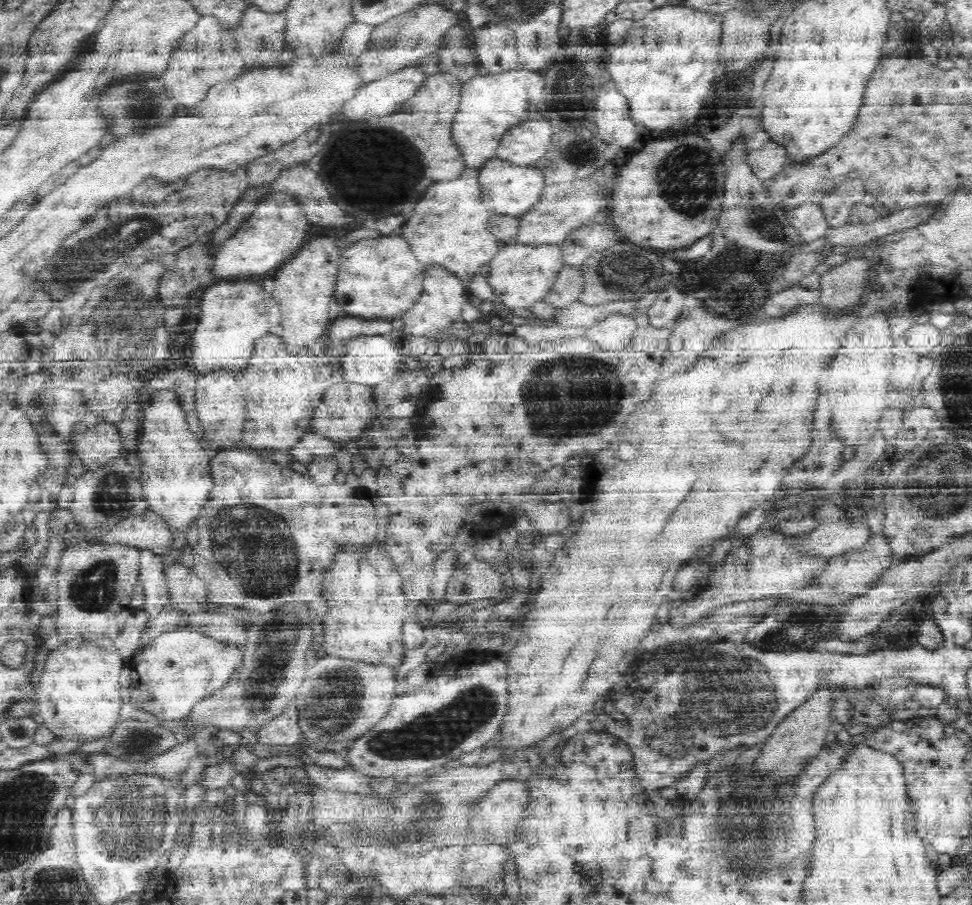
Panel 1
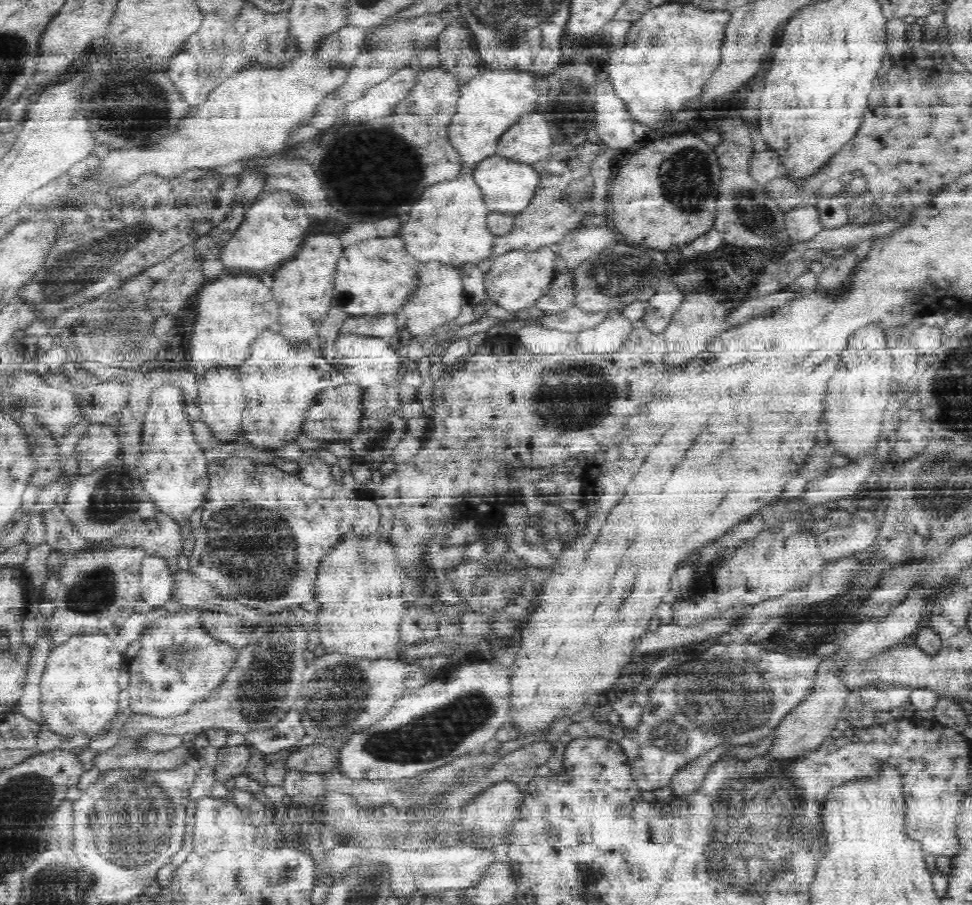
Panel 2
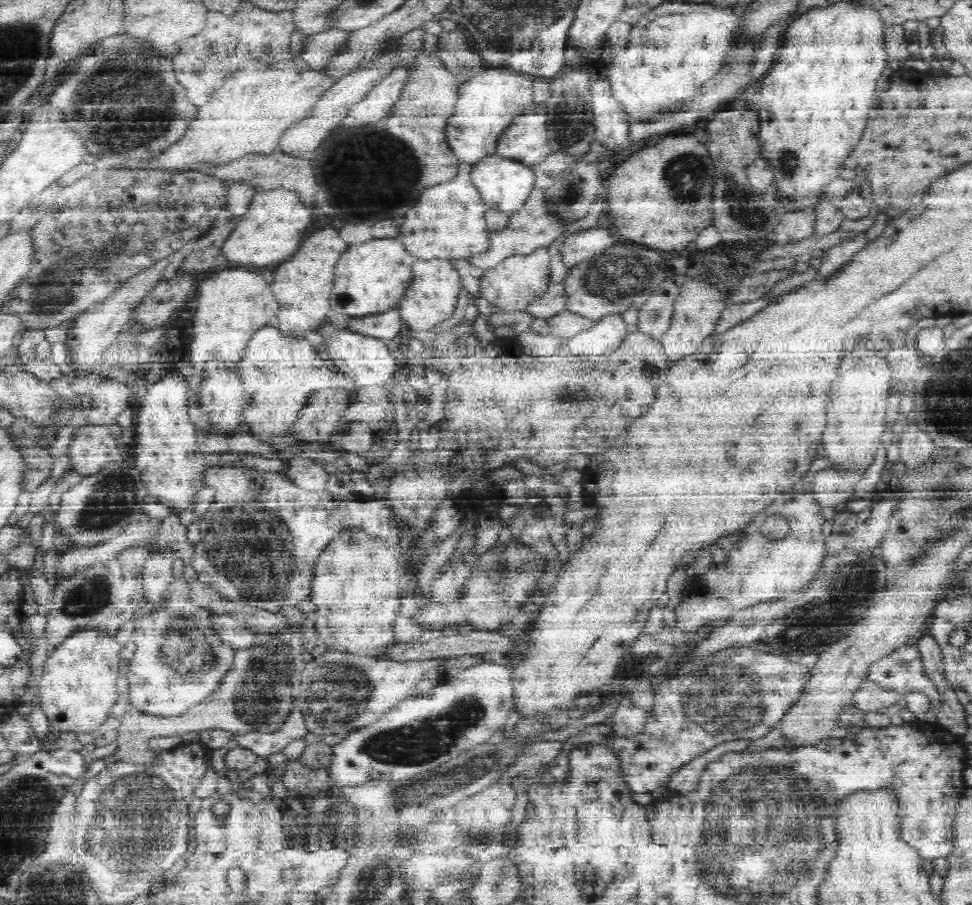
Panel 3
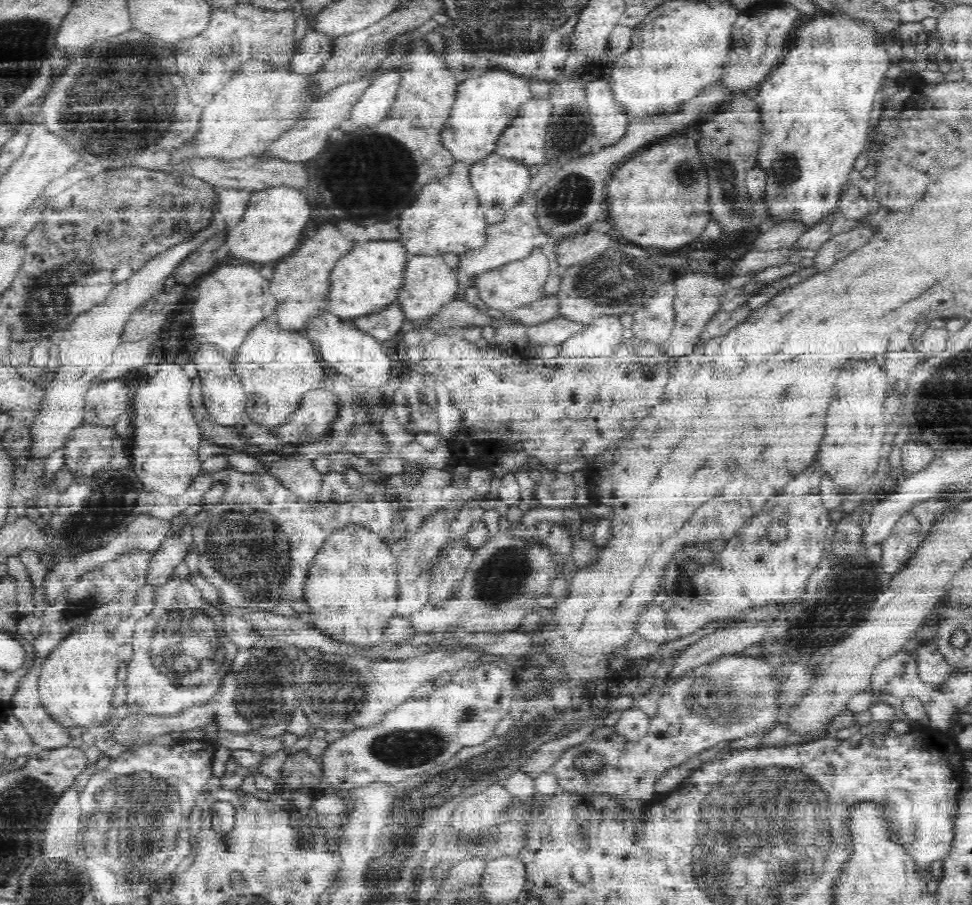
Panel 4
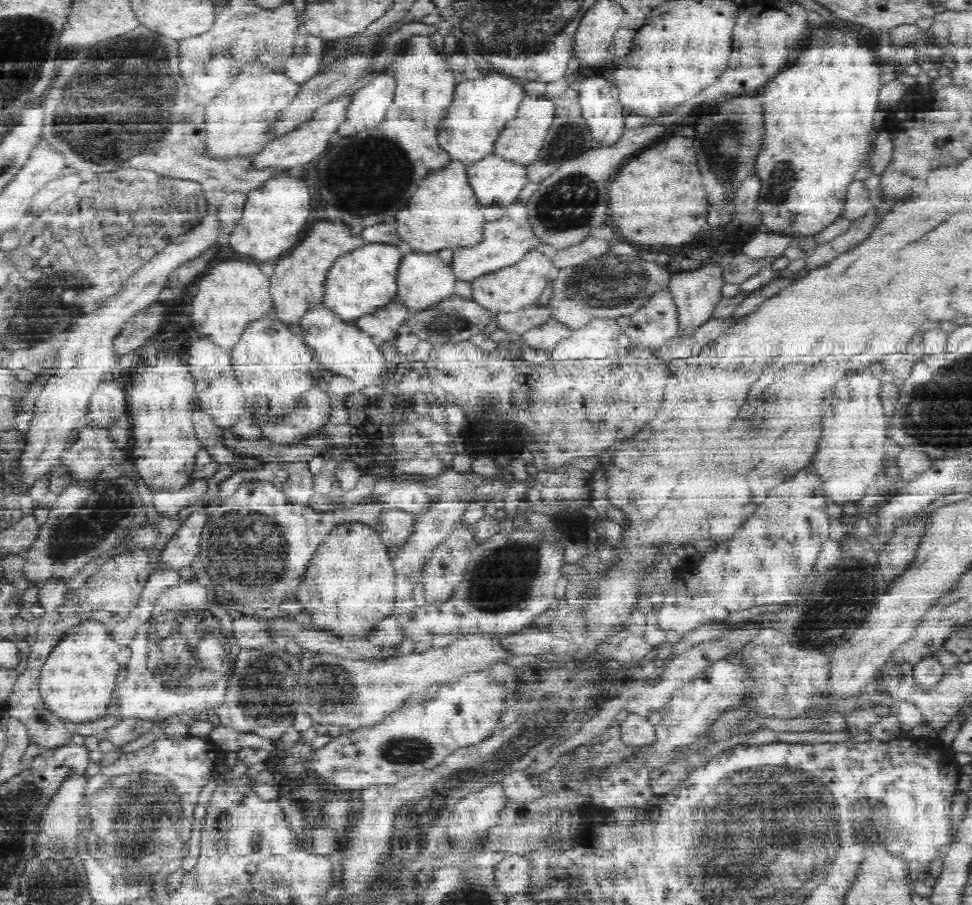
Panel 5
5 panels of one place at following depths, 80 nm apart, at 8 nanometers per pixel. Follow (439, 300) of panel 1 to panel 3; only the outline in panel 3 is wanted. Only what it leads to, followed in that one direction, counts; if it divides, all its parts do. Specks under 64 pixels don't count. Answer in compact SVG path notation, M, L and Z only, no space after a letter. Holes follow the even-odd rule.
M416 260L412 286L405 292L399 308L401 319L410 326L414 332L430 330L450 318L458 306L458 296L462 290L462 282L456 268L451 262L443 260Z

